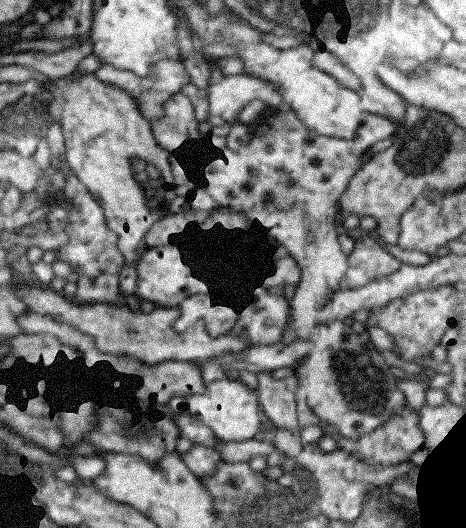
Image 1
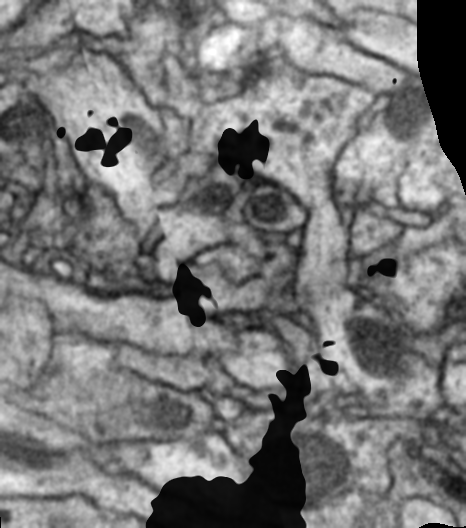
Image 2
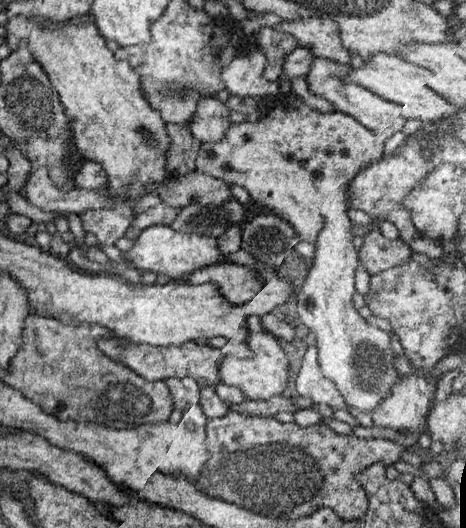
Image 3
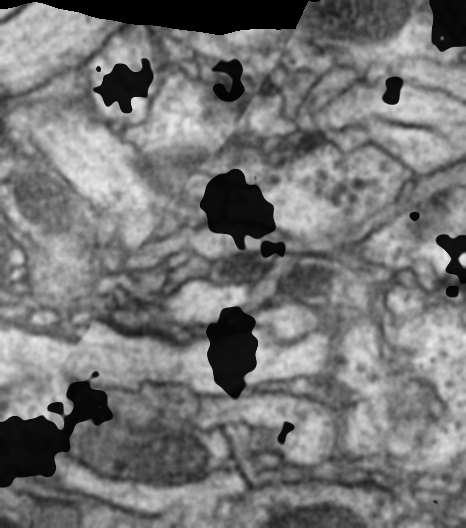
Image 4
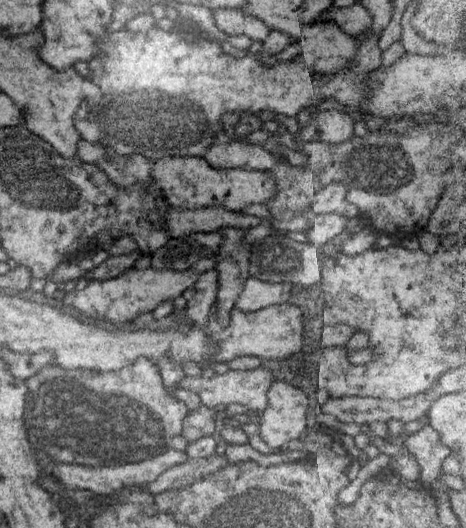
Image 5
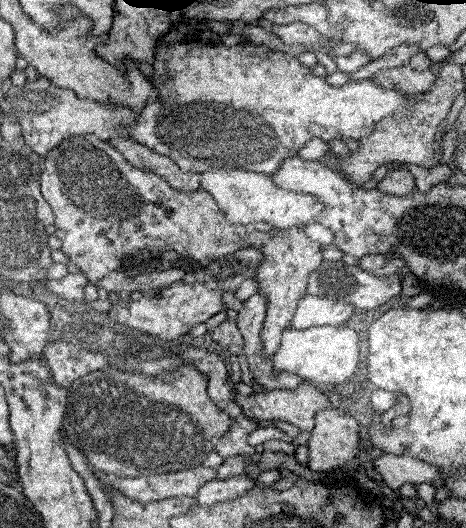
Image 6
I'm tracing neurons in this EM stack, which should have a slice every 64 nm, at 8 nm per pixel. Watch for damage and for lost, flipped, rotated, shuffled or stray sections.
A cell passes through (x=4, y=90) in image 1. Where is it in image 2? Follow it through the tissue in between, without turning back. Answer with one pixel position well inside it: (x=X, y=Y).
(x=21, y=132)

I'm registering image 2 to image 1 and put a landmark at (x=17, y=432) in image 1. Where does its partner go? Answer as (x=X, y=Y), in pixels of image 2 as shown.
(x=56, y=432)

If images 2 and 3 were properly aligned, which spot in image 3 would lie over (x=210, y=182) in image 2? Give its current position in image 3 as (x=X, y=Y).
(x=213, y=204)

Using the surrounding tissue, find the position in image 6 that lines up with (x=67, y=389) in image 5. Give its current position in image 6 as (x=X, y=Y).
(x=111, y=395)

